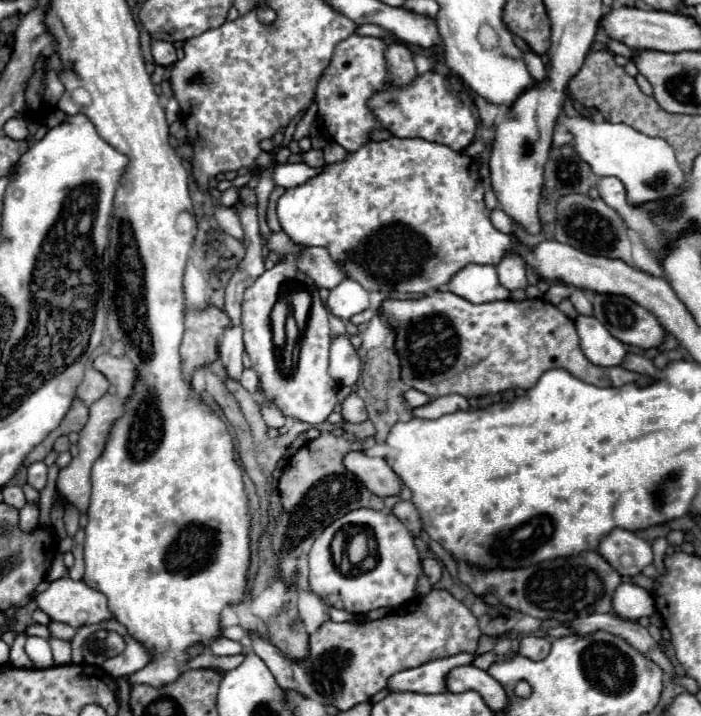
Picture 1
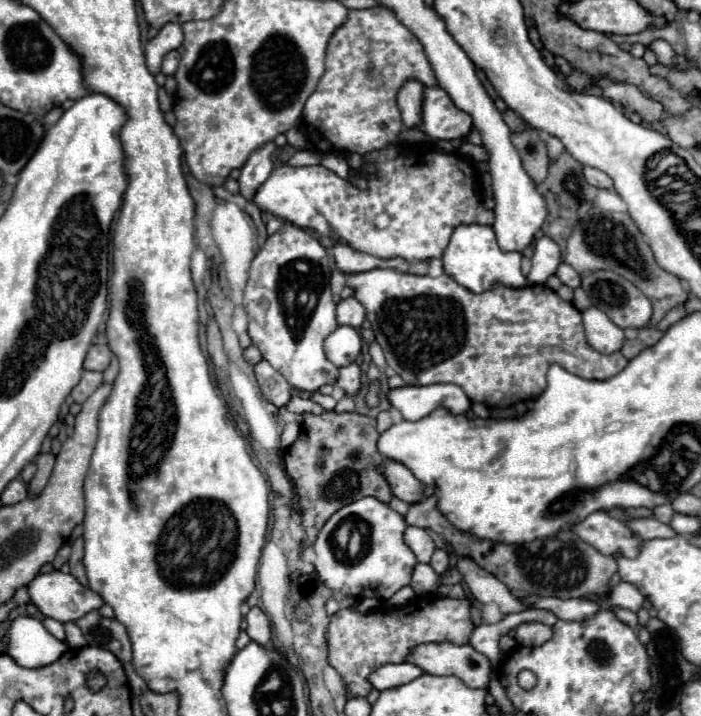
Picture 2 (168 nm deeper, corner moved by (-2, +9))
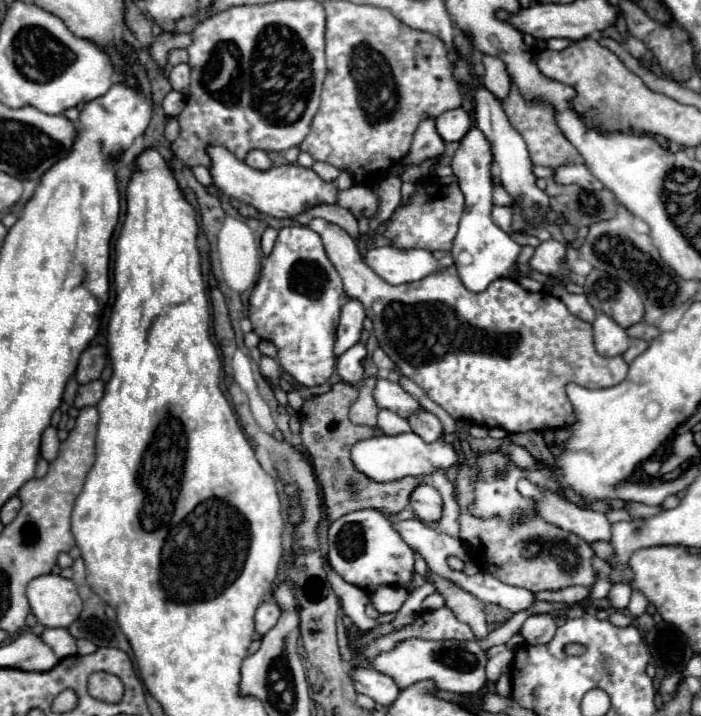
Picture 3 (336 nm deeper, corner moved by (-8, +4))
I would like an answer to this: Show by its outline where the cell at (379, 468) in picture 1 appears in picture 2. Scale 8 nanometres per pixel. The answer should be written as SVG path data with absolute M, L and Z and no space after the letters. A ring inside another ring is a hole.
M387 460L383 466L383 474L387 476L387 482L391 484L391 490L397 498L401 498L407 504L417 504L425 498L423 484L411 474L409 468L405 468L399 462Z

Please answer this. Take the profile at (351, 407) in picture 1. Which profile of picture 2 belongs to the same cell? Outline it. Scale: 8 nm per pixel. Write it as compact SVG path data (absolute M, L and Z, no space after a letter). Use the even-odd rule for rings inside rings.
M357 362L339 368L337 384L345 390L345 394L355 394L361 388L361 368Z

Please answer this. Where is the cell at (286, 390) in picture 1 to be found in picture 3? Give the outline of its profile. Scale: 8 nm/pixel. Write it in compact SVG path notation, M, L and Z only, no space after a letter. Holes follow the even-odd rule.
M283 227L271 255L263 261L259 281L251 291L249 319L253 323L253 331L277 347L277 361L281 369L303 387L323 385L335 371L337 357L333 353L333 345L337 339L341 295L341 277L327 259L321 237L309 227ZM295 265L311 267L311 283L305 293L297 293L291 285Z

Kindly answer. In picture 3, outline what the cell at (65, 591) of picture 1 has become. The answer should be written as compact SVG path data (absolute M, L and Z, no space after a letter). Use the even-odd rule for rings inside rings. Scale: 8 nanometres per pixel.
M41 575L27 585L31 613L45 627L69 627L81 615L81 597L71 579Z

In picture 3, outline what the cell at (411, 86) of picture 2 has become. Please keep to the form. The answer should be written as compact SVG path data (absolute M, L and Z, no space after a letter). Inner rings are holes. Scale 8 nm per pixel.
M425 117L417 125L417 131L413 135L413 145L411 145L411 151L409 151L409 157L401 161L399 169L405 171L407 165L417 165L417 163L421 163L425 159L437 157L443 151L445 151L445 143L439 137L439 133L435 131L435 121L431 117Z

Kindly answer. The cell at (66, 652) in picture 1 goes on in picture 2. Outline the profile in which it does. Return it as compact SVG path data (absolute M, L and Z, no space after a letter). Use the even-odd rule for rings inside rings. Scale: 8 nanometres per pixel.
M45 618L43 620L43 626L47 628L47 632L51 634L51 636L55 636L57 640L65 640L65 630L63 630L63 624L61 622L57 622L57 620L53 620L53 618Z

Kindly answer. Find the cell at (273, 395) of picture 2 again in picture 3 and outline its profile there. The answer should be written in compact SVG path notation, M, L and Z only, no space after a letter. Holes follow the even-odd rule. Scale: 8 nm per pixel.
M261 357L259 367L261 367L261 373L265 375L265 379L267 379L267 381L269 381L273 387L279 387L281 369L279 369L277 361L275 361L275 359L271 359L271 357Z

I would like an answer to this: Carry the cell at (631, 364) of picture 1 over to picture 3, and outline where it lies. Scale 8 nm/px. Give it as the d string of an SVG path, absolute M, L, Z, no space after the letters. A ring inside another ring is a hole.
M633 339L633 341L631 341L631 347L629 347L629 349L623 353L623 359L625 359L627 363L631 363L631 361L633 361L637 355L641 355L641 353L643 353L647 347L649 347L649 343L647 343L647 341Z

